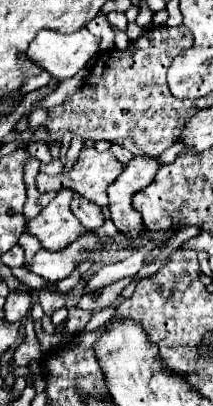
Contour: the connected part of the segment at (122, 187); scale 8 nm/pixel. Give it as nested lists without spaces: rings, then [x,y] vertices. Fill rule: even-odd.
[[[133,156],[133,160],[125,166],[123,174],[107,188],[111,220],[129,238],[137,238],[145,230],[141,222],[141,214],[133,210],[131,198],[137,190],[143,190],[145,186],[149,186],[149,182],[153,182],[161,166],[163,164],[159,158]]]

